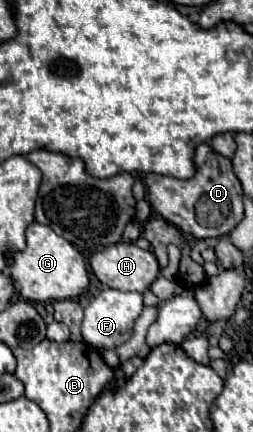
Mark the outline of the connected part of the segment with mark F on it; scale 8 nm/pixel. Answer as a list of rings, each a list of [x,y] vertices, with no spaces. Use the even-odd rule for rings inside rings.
[[[102,289],[84,309],[82,337],[86,343],[100,349],[114,349],[126,343],[132,335],[132,327],[144,309],[144,293],[124,293],[118,289]]]

